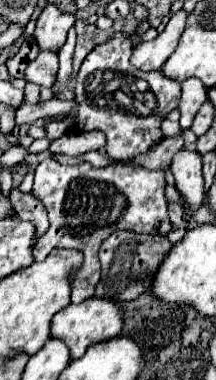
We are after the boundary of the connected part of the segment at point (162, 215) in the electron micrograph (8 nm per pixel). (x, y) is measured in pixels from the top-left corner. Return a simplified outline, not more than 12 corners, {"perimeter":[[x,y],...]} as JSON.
{"perimeter":[[45,159],[33,197],[51,225],[35,261],[83,251],[71,301],[101,277],[119,229],[165,237],[163,171]]}

